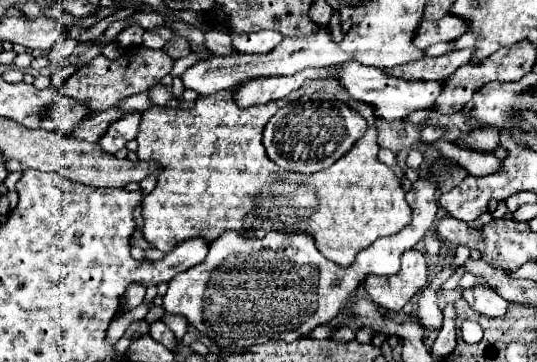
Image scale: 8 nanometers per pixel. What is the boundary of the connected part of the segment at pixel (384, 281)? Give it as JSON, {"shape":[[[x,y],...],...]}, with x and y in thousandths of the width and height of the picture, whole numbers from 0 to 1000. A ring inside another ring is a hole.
{"shape":[[[777,688],[754,693],[747,710],[750,732],[739,760],[702,765],[687,760],[680,771],[680,804],[687,820],[721,859],[747,859],[754,837],[769,826],[777,804],[795,793],[795,715]]]}

